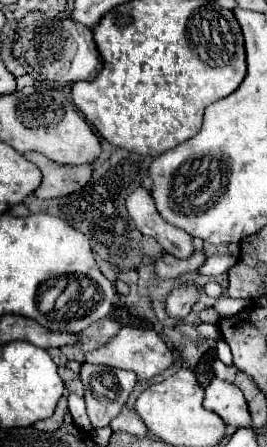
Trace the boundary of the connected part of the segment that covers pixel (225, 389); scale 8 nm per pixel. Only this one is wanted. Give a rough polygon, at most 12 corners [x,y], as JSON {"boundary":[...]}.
{"boundary":[[219,378],[203,406],[229,426],[251,424],[243,392]]}

